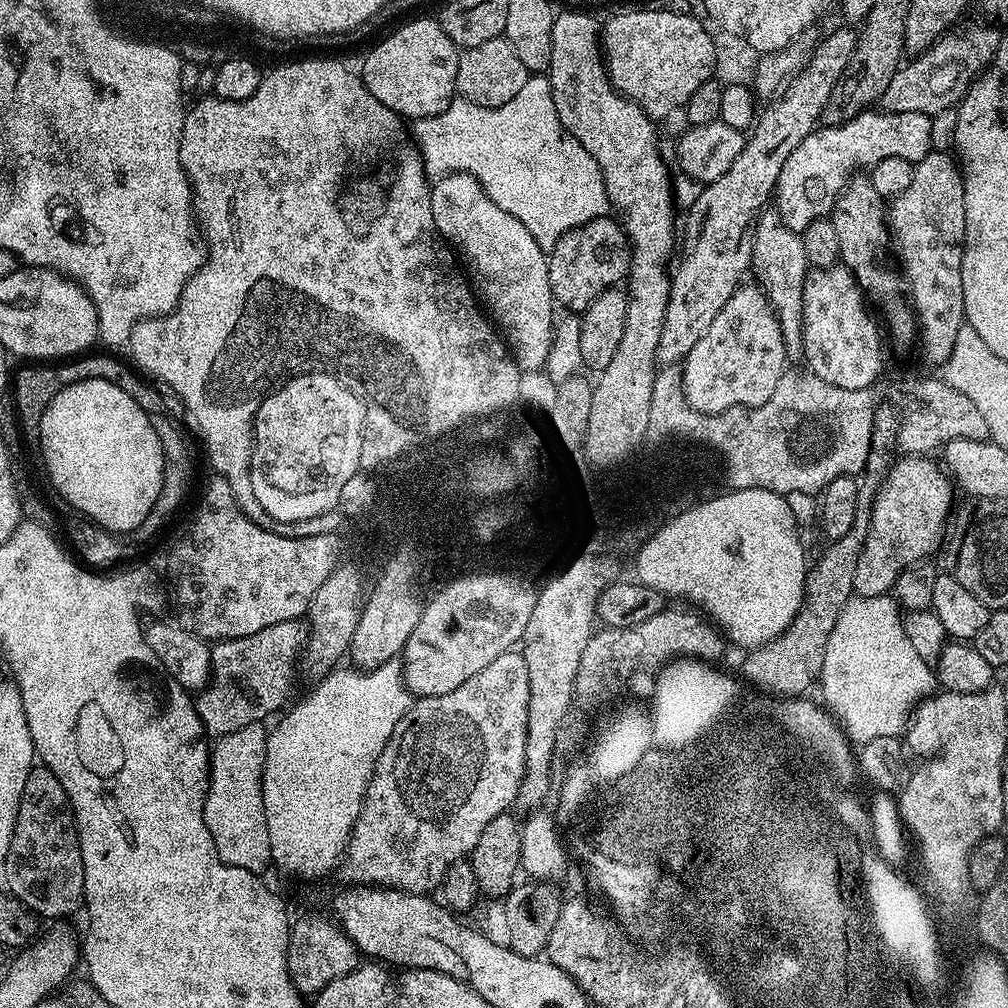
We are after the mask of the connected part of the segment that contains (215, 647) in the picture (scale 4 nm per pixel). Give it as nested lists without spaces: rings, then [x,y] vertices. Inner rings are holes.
[[[303,619],[274,622],[274,626],[266,626],[258,630],[258,634],[221,640],[211,645],[212,674],[208,683],[199,689],[194,700],[196,713],[204,723],[205,733],[212,735],[213,732],[213,737],[219,738],[242,726],[259,724],[267,721],[266,718],[271,712],[279,713],[289,703],[288,695],[292,692],[296,672],[298,676],[298,661],[301,659],[304,645],[308,643],[308,629]]]

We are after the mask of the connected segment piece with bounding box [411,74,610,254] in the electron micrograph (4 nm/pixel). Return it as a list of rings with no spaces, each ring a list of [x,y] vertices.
[[[529,75],[526,86],[522,86],[522,90],[518,90],[518,94],[514,94],[514,98],[510,98],[510,102],[500,108],[478,106],[469,100],[456,98],[445,112],[415,121],[411,128],[416,135],[415,147],[429,177],[441,178],[452,173],[472,176],[482,186],[490,202],[494,202],[494,206],[506,210],[506,214],[514,214],[514,218],[518,218],[518,222],[530,230],[545,254],[552,251],[562,234],[599,216],[609,215],[610,205],[602,170],[598,170],[598,162],[590,158],[583,146],[565,132],[554,110],[554,98],[547,75]]]

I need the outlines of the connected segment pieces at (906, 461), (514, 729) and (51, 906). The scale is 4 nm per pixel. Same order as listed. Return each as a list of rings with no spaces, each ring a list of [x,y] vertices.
[[[911,455],[895,461],[876,492],[871,528],[858,558],[853,593],[862,597],[887,595],[905,570],[929,559],[942,544],[952,508],[954,486],[931,457]]]
[[[519,651],[503,652],[486,670],[478,670],[474,678],[466,678],[458,690],[450,690],[450,694],[437,696],[421,696],[409,707],[404,717],[394,726],[394,734],[386,742],[382,754],[376,759],[376,769],[368,781],[368,791],[364,793],[364,804],[356,824],[352,828],[352,837],[348,840],[346,855],[342,860],[344,872],[349,881],[360,886],[387,886],[398,888],[402,892],[431,893],[431,888],[439,889],[444,883],[444,876],[454,864],[459,864],[465,858],[471,857],[472,851],[478,845],[478,838],[491,821],[498,815],[507,813],[515,805],[516,795],[522,786],[524,778],[524,763],[526,762],[526,736],[528,730],[528,703],[530,702],[530,678],[526,670],[526,662]]]
[[[43,766],[33,767],[32,773],[26,778],[26,786],[22,790],[22,798],[18,806],[18,814],[14,822],[14,830],[12,831],[12,841],[10,842],[10,850],[6,854],[6,858],[2,861],[4,868],[4,880],[7,891],[24,904],[24,907],[31,910],[37,917],[58,916],[54,918],[68,918],[71,912],[81,911],[84,904],[84,863],[82,862],[82,850],[80,849],[80,836],[76,832],[76,817],[72,814],[72,806],[68,803],[68,795],[66,790],[62,790],[62,782],[58,782],[58,778],[54,778],[54,774],[48,768]]]

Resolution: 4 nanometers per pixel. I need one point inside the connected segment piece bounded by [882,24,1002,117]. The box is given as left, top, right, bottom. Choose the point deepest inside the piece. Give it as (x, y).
(935, 81)

